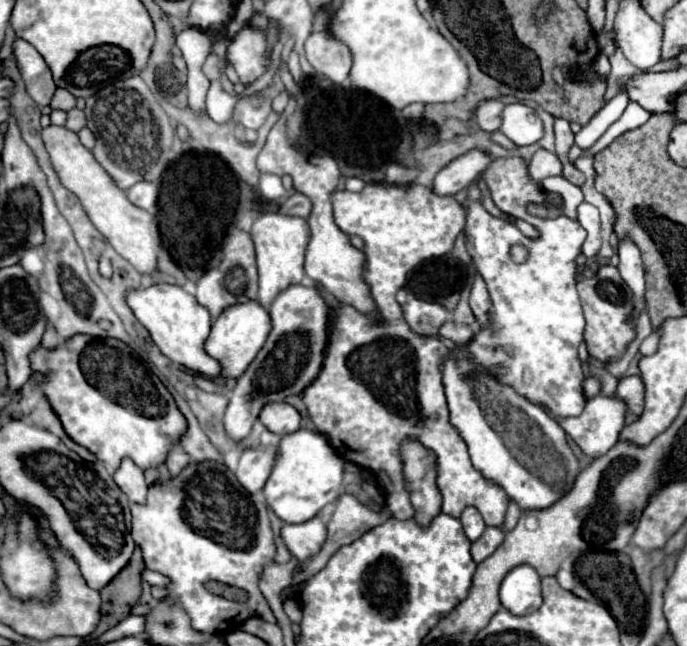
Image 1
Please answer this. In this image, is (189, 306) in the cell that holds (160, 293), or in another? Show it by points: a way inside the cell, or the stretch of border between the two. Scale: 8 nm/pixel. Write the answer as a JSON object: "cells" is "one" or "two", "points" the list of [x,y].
{"cells":"one","points":[[174,296]]}

